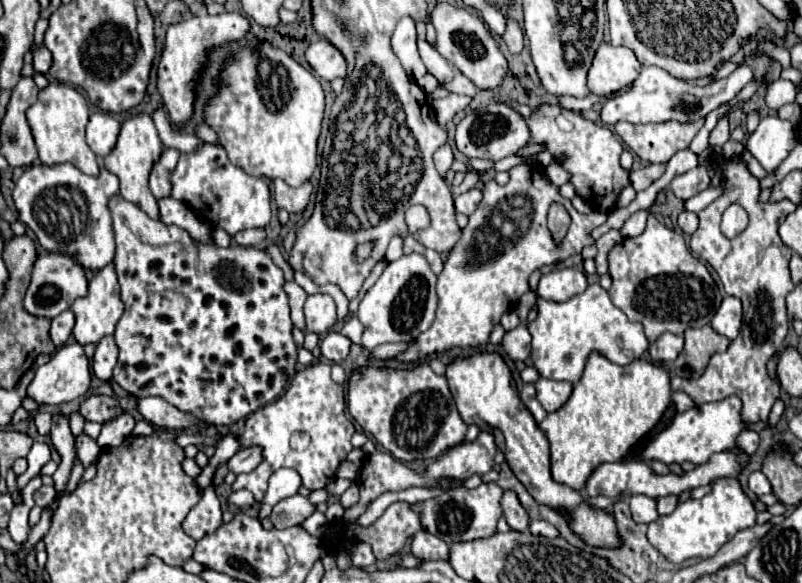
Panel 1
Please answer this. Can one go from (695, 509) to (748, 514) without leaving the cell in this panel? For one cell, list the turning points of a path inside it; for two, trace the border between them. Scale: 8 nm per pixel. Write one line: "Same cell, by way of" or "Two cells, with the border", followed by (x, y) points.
Same cell, by way of (722, 525)

